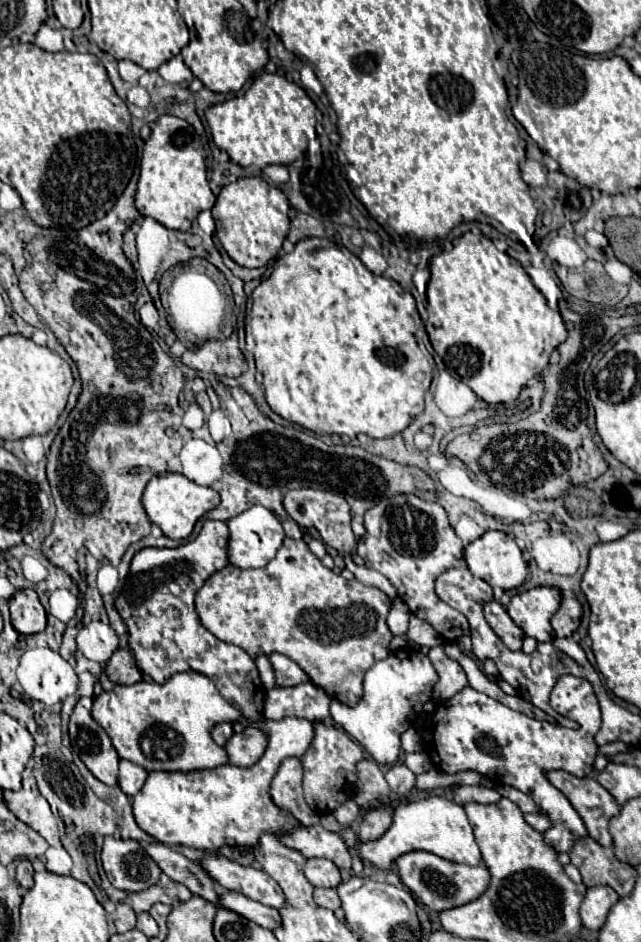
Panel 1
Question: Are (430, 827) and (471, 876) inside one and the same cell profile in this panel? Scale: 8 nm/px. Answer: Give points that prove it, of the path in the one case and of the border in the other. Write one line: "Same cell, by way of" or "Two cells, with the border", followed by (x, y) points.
Two cells, with the border (394, 863), (399, 855), (414, 850), (430, 851), (447, 861), (454, 861), (455, 863), (465, 865), (475, 866), (483, 863)

